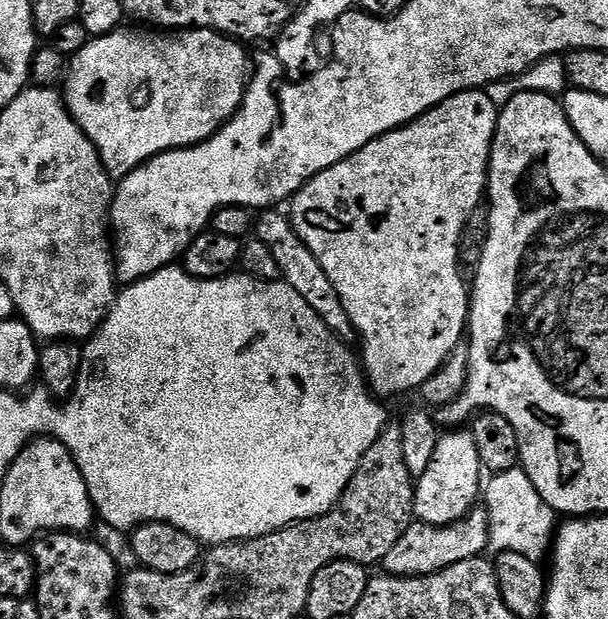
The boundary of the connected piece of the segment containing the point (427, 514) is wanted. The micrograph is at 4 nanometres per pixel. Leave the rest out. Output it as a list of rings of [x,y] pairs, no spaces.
[[[453,429],[442,434],[435,449],[433,463],[427,465],[427,473],[416,480],[413,497],[414,516],[422,523],[446,527],[465,518],[478,506],[483,491],[483,468],[479,461],[479,449],[475,449],[473,432],[469,429]]]

